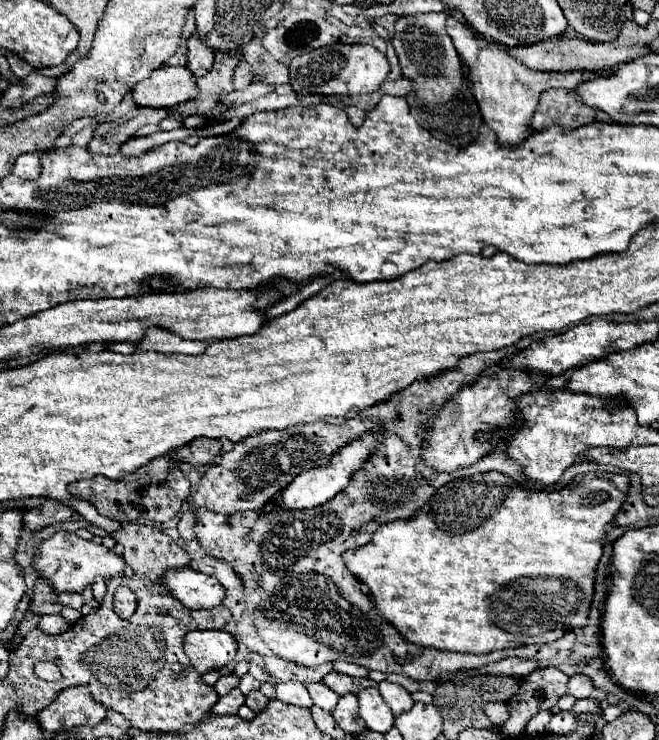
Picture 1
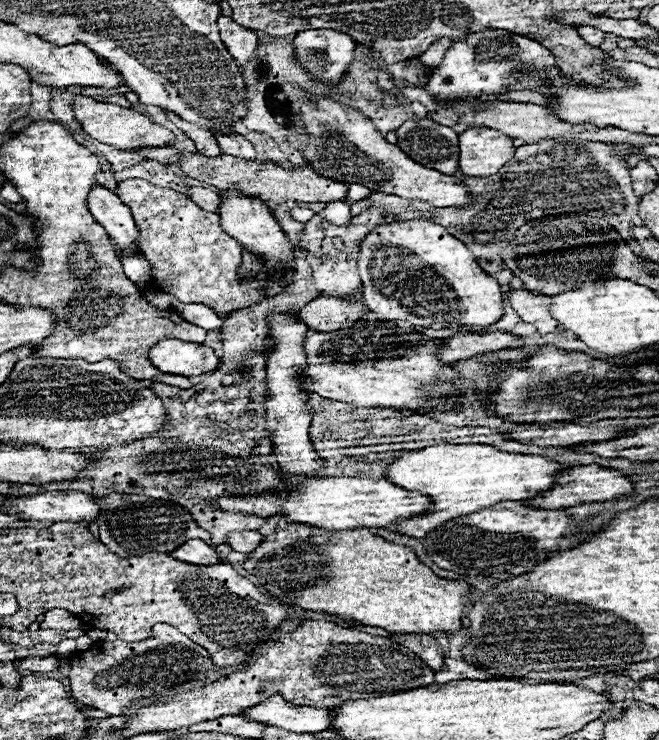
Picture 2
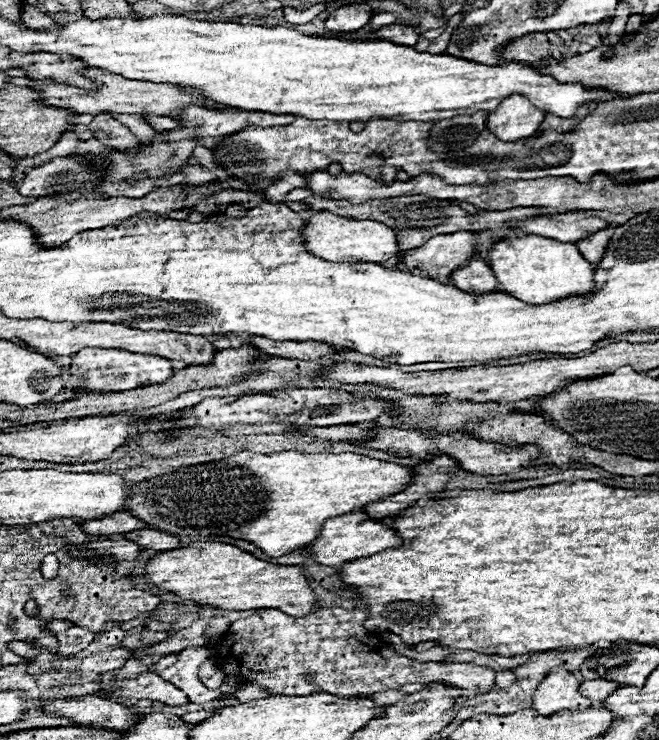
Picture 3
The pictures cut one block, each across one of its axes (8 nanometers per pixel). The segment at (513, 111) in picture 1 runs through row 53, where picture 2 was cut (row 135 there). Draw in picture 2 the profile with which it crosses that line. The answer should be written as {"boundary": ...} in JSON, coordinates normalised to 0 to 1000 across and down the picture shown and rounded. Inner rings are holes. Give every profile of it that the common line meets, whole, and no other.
{"boundary":[[[710,173],[695,181],[698,189],[698,216],[695,227],[707,238],[747,238],[753,235],[777,211],[780,197],[774,184],[762,178],[747,178],[747,173]]]}

